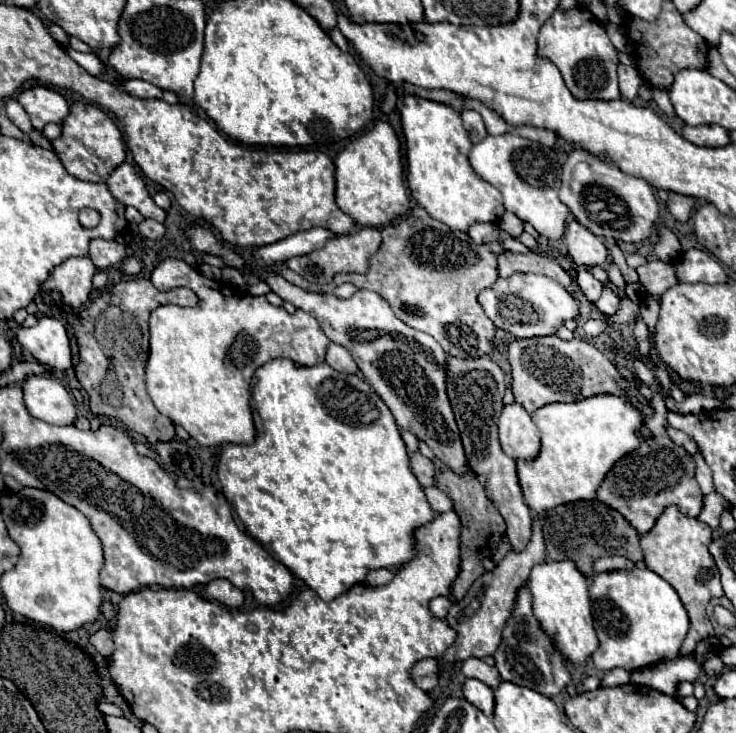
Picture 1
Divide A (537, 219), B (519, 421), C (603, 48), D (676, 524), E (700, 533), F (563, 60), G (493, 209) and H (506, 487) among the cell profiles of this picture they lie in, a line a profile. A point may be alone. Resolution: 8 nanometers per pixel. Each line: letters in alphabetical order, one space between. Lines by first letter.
A
B
C F
D E
G
H

